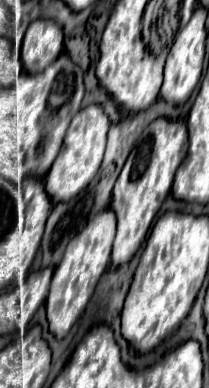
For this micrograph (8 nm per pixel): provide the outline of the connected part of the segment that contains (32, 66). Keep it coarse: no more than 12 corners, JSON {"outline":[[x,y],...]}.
{"outline":[[34,20],[22,40],[22,64],[42,72],[62,52],[62,26]]}

